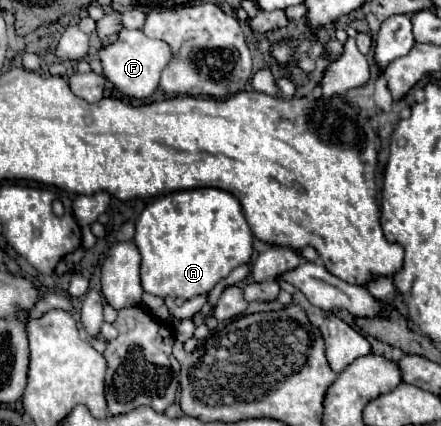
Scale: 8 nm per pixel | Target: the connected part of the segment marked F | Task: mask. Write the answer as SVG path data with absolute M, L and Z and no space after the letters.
M122 28L118 32L118 40L98 48L98 56L102 60L104 76L126 96L146 100L158 88L158 80L166 64L170 62L170 46L164 40L148 38L142 30Z

